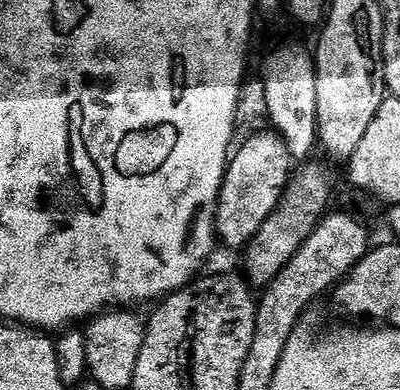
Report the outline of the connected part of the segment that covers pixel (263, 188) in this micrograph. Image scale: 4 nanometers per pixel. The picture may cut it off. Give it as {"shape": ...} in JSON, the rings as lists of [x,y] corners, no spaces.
{"shape":[[[267,129],[249,138],[234,152],[223,177],[215,216],[216,236],[229,247],[244,248],[260,230],[261,223],[279,205],[293,169],[286,142],[276,131]]]}

